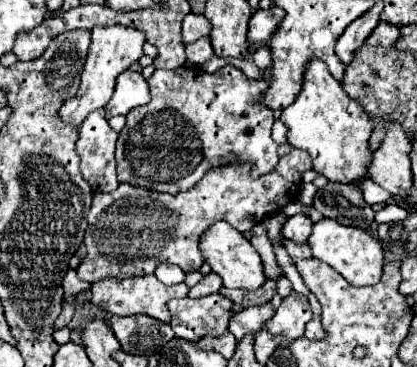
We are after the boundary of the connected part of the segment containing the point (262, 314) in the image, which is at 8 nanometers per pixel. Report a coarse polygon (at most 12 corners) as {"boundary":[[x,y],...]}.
{"boundary":[[270,304],[246,308],[232,316],[236,340],[260,332],[274,316]]}

